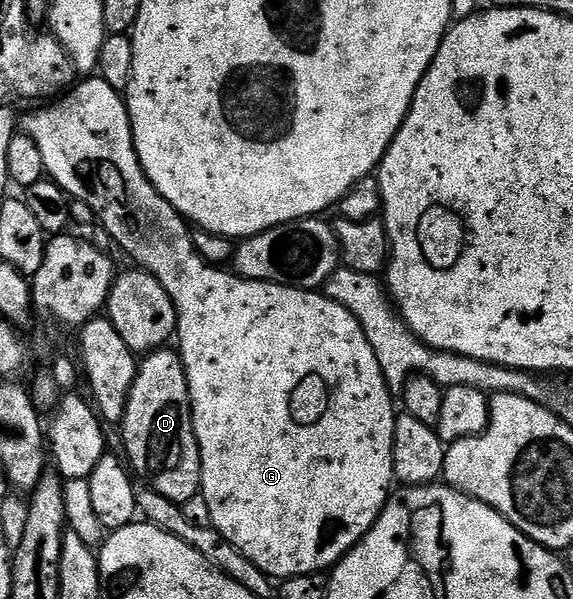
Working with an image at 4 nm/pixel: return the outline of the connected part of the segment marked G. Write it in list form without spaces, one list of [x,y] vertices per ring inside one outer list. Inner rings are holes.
[[[94,74],[89,78],[82,78],[77,81],[63,95],[61,98],[55,99],[47,108],[39,110],[35,116],[30,116],[26,120],[26,128],[24,128],[25,135],[30,136],[32,142],[36,144],[40,152],[40,158],[42,159],[42,166],[45,175],[49,179],[53,180],[63,192],[66,193],[67,197],[71,201],[77,202],[79,200],[82,204],[87,204],[92,211],[98,215],[98,220],[102,223],[102,228],[135,260],[139,269],[148,271],[152,274],[152,278],[156,278],[156,282],[160,282],[160,286],[164,286],[164,290],[168,294],[168,298],[172,298],[174,303],[174,309],[176,310],[176,318],[178,319],[178,326],[176,329],[176,351],[182,358],[182,365],[186,371],[186,389],[190,392],[190,418],[194,422],[194,437],[198,443],[198,453],[200,454],[200,470],[202,471],[202,486],[200,494],[204,498],[204,502],[208,502],[208,514],[210,515],[210,523],[214,530],[218,531],[219,534],[231,544],[232,547],[237,550],[240,555],[244,558],[253,562],[256,567],[263,572],[266,577],[273,578],[278,582],[285,582],[291,580],[294,576],[313,576],[315,574],[325,573],[327,570],[333,569],[334,565],[345,556],[348,550],[352,550],[356,545],[362,541],[364,534],[368,534],[368,530],[376,522],[376,518],[384,510],[386,501],[390,499],[392,495],[392,487],[395,483],[394,479],[394,422],[396,419],[396,411],[394,412],[394,404],[390,401],[392,396],[392,390],[386,384],[386,380],[382,377],[382,371],[378,366],[378,359],[376,358],[372,346],[368,342],[366,335],[364,334],[362,327],[360,326],[354,315],[345,308],[340,306],[336,301],[331,300],[329,296],[323,294],[318,290],[311,290],[309,288],[295,288],[289,284],[273,284],[272,282],[264,282],[263,280],[246,280],[243,276],[237,274],[231,274],[229,271],[223,270],[221,267],[207,264],[206,261],[198,257],[197,252],[194,251],[194,237],[192,235],[192,228],[189,223],[176,211],[165,198],[163,198],[159,192],[154,189],[152,182],[144,174],[144,170],[140,166],[138,161],[138,155],[134,149],[134,139],[132,138],[132,130],[130,129],[130,116],[126,112],[126,102],[123,93],[119,89],[108,86],[108,82],[104,82],[101,76]]]

